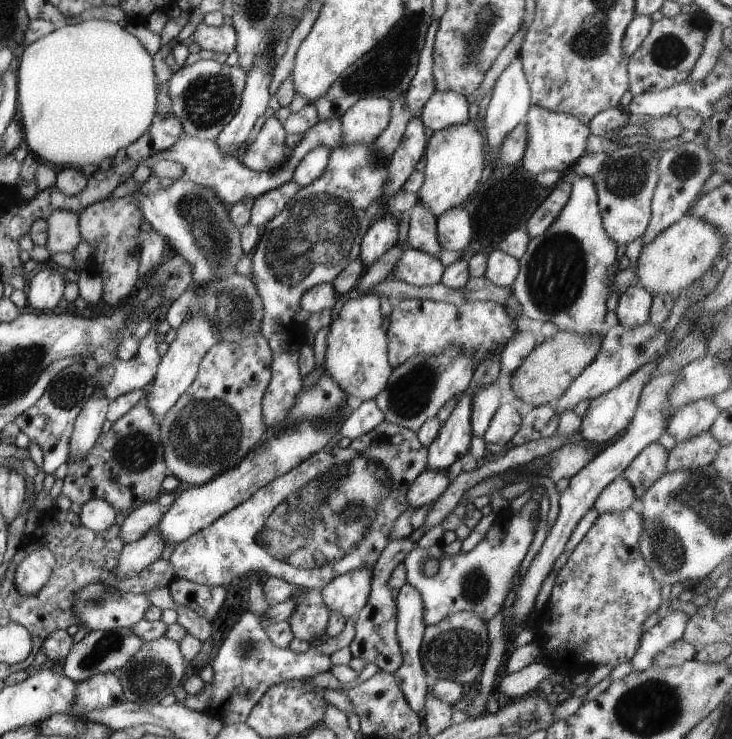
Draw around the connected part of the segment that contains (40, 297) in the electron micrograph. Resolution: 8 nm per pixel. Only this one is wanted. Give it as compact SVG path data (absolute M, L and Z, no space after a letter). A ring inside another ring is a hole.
M47 267L39 270L29 280L29 284L27 284L26 304L32 311L37 312L52 312L57 310L56 304L61 298L65 282L66 280L63 279L63 276L56 269Z

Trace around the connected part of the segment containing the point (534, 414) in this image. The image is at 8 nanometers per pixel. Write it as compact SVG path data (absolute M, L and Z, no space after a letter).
M553 404L532 407L520 419L519 430L509 441L511 447L553 435L558 428L558 416L554 413Z

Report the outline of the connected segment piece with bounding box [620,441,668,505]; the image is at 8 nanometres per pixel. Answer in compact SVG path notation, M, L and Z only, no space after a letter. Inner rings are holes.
M653 441L647 444L641 452L631 460L627 468L620 474L631 486L634 492L634 504L637 505L643 491L666 471L668 451L659 443Z

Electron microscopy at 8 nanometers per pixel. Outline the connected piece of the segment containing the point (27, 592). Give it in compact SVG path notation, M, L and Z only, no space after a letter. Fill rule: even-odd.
M46 548L31 551L17 565L14 572L14 587L21 597L33 596L48 581L54 567L54 554Z

